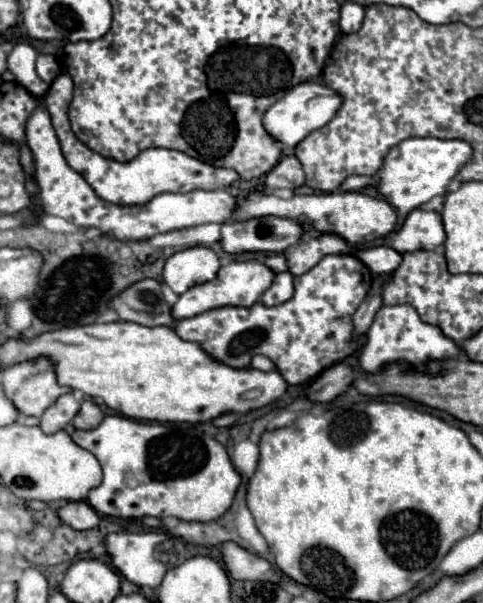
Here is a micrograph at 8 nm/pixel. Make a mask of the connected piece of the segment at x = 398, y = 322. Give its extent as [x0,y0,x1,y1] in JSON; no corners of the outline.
[358,304,462,372]

